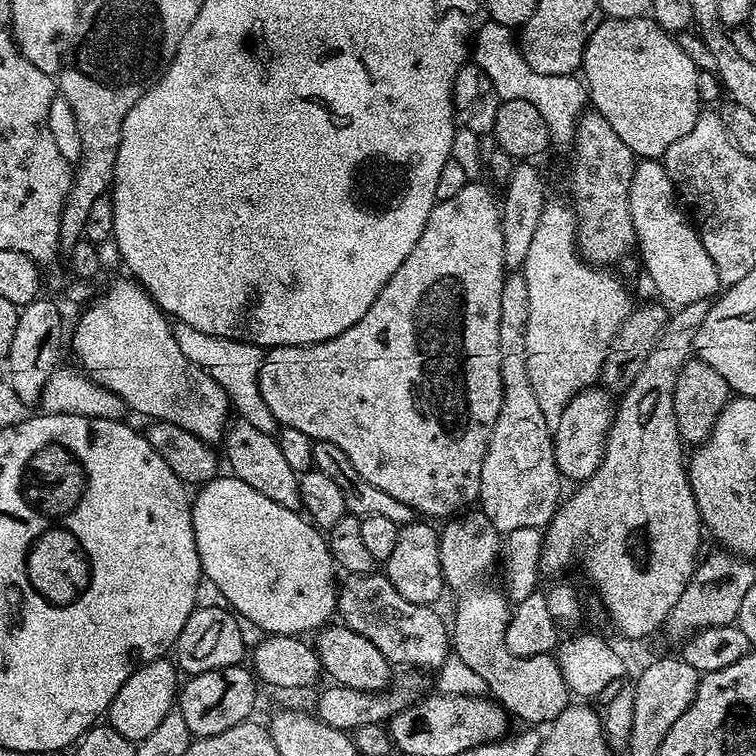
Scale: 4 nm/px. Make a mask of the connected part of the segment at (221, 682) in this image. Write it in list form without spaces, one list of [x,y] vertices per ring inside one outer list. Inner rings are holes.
[[[247,667],[206,670],[197,676],[188,676],[178,692],[178,710],[186,718],[186,726],[193,737],[222,734],[230,726],[238,726],[249,719],[256,708],[258,681]]]

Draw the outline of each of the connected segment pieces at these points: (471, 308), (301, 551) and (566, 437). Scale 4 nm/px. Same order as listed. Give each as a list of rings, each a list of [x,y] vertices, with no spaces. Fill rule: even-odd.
[[[470,182],[466,186],[462,186],[462,190],[458,190],[458,194],[454,194],[454,198],[446,198],[433,206],[430,218],[422,230],[422,238],[418,238],[414,250],[410,250],[410,255],[406,257],[406,262],[402,262],[402,266],[398,266],[398,270],[394,270],[390,282],[386,282],[386,286],[382,286],[382,294],[378,294],[378,298],[374,298],[374,306],[370,306],[370,310],[366,310],[366,314],[362,314],[362,318],[358,318],[358,322],[354,322],[354,326],[350,326],[350,330],[342,330],[342,334],[338,334],[326,342],[267,349],[267,351],[264,352],[264,361],[260,367],[260,389],[262,390],[262,398],[266,398],[266,406],[270,406],[270,412],[274,414],[276,421],[285,428],[302,430],[302,434],[306,434],[313,442],[317,440],[334,442],[334,446],[338,446],[345,451],[346,456],[350,458],[350,462],[354,462],[354,468],[358,470],[358,474],[362,474],[362,478],[366,478],[366,482],[370,482],[370,486],[378,486],[378,490],[386,490],[386,494],[390,494],[392,498],[398,498],[400,502],[406,502],[406,506],[410,506],[413,513],[420,515],[421,512],[421,514],[424,515],[421,517],[424,518],[432,518],[428,516],[444,516],[443,518],[448,518],[453,514],[459,513],[461,510],[467,509],[469,506],[475,505],[477,501],[479,501],[480,483],[482,482],[482,464],[488,453],[495,422],[498,421],[498,414],[502,409],[503,384],[501,347],[499,346],[499,315],[501,313],[502,286],[506,275],[506,269],[504,266],[504,251],[502,250],[500,204],[496,196],[495,198],[492,197],[492,192],[486,185],[476,183],[480,182]]]
[[[231,474],[217,475],[216,479],[209,480],[197,492],[200,493],[197,496],[195,493],[192,500],[192,521],[200,570],[203,579],[220,591],[225,605],[237,617],[245,621],[248,619],[254,627],[261,628],[261,633],[273,636],[308,634],[304,632],[312,634],[333,619],[336,612],[338,572],[333,565],[325,533],[321,529],[297,509],[270,502],[266,494],[254,490],[254,486],[246,486],[246,482]]]
[[[603,386],[583,388],[570,398],[570,406],[562,410],[562,418],[558,418],[558,426],[552,432],[554,461],[565,481],[583,482],[590,479],[594,470],[598,470],[612,419],[616,417],[616,406],[613,393]]]

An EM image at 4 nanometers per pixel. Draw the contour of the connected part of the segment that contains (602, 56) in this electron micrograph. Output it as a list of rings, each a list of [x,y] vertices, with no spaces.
[[[639,16],[629,20],[601,19],[598,30],[594,30],[594,34],[590,34],[590,42],[586,42],[582,80],[586,85],[586,96],[591,107],[598,114],[602,114],[602,118],[606,118],[606,122],[610,122],[614,134],[618,134],[618,138],[622,138],[622,142],[626,142],[626,146],[630,146],[633,156],[637,158],[663,157],[664,152],[670,150],[670,146],[674,146],[674,142],[678,142],[678,138],[682,138],[690,131],[702,111],[700,95],[698,94],[698,70],[694,66],[694,62],[690,62],[690,57],[686,55],[686,50],[682,50],[682,46],[678,46],[676,36],[663,29],[654,19],[648,16]]]

